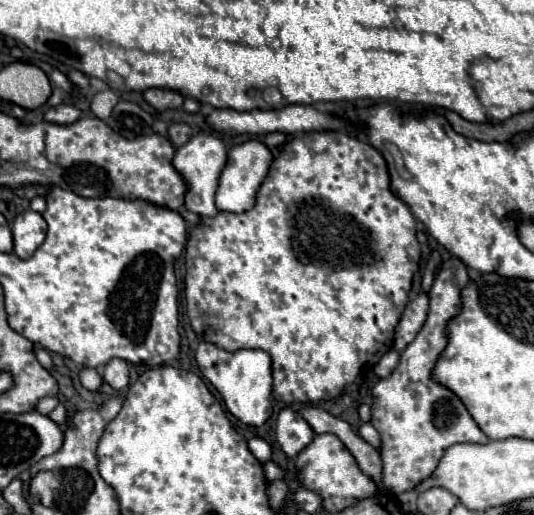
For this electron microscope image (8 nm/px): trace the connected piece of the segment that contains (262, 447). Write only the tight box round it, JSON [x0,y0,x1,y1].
[248,437,272,463]

